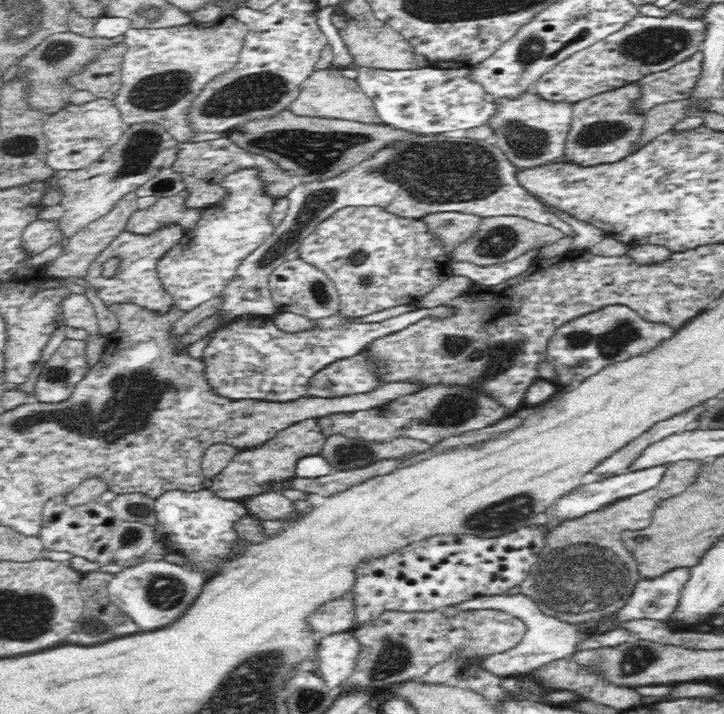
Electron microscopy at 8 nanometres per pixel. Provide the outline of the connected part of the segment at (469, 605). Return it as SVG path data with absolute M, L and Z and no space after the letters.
M676 568L676 570L666 572L662 578L656 578L656 580L640 580L636 584L634 592L628 596L628 602L624 602L624 606L618 612L614 612L612 616L602 618L602 620L586 620L586 622L578 622L578 624L566 624L564 620L556 618L556 612L546 614L552 608L548 608L548 604L540 606L532 596L526 596L526 594L518 594L518 596L506 596L506 594L504 596L478 596L470 602L456 604L456 608L462 610L462 612L466 612L466 610L500 610L500 612L512 614L514 618L524 620L524 624L528 626L524 640L504 654L486 656L484 662L482 662L482 666L486 670L492 670L496 676L514 678L516 674L528 674L528 672L534 672L534 670L538 670L546 664L570 658L578 644L582 644L584 640L590 640L594 636L602 636L606 632L612 632L612 628L620 626L622 622L632 622L632 620L642 620L642 618L652 618L654 622L666 622L676 612L676 608L680 606L682 588L686 586L688 580L690 580L690 568Z

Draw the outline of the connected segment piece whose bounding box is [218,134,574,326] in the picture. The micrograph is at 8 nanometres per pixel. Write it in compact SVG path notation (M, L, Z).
M438 134L438 136L418 136L418 138L402 140L392 148L380 150L372 160L366 160L366 162L358 164L356 168L350 168L348 172L344 172L332 180L316 182L316 184L306 184L306 182L298 184L288 194L286 218L276 226L270 240L266 240L256 252L252 252L252 256L248 256L248 260L244 260L244 264L240 264L234 280L220 294L224 298L224 304L222 304L218 314L226 316L226 322L222 322L220 326L226 326L228 322L238 320L238 318L248 318L248 316L264 316L264 318L272 316L274 318L276 314L280 314L280 310L274 306L272 294L268 290L270 288L268 276L282 262L292 258L290 250L298 248L310 234L316 232L316 228L320 224L324 224L324 220L328 220L332 214L336 214L342 208L380 206L380 208L386 208L388 212L394 212L402 218L414 218L414 220L422 220L424 216L440 214L440 212L462 212L462 214L480 216L480 218L520 216L520 218L532 220L536 224L550 224L550 226L562 230L566 236L574 234L574 228L568 222L564 222L556 212L550 212L538 198L530 196L528 190L522 188L516 174L518 174L518 168L506 158L506 154L496 144L488 144L484 140L470 140L470 138L456 138L456 136Z

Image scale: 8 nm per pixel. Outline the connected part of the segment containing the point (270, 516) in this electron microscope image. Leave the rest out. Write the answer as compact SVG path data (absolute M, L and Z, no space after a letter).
M264 492L264 494L252 494L240 500L240 504L248 510L250 516L262 518L262 520L278 520L278 518L290 518L292 516L292 500L288 500L282 492Z

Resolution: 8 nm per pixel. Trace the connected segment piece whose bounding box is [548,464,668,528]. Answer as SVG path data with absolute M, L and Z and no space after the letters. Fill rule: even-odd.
M660 464L660 466L652 466L652 468L646 468L646 470L640 470L640 472L630 472L630 474L620 474L620 476L608 476L606 480L602 482L594 482L594 484L586 484L582 488L576 488L574 492L562 496L558 502L556 502L556 510L554 510L554 516L548 524L548 528L554 528L558 526L562 520L570 520L570 518L580 518L584 514L590 514L590 512L596 512L596 510L602 510L604 506L610 506L614 504L614 500L624 500L628 496L634 496L638 492L644 492L644 490L650 490L654 486L660 484L660 480L666 476L666 464Z

